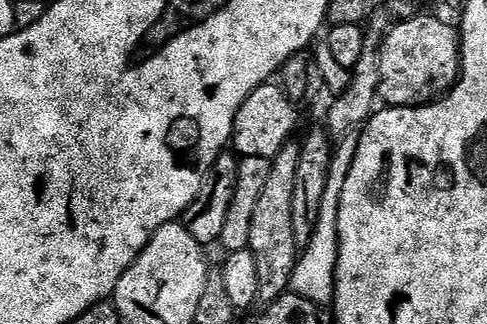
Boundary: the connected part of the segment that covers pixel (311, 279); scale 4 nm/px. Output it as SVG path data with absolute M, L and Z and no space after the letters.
M351 129L344 137L335 142L332 150L332 162L326 179L326 195L322 195L322 212L318 215L318 227L314 227L314 235L310 235L310 243L303 246L297 256L294 275L290 286L291 292L302 295L302 299L310 299L310 303L331 306L332 296L336 290L336 264L338 263L338 207L342 187L346 187L346 175L350 175L350 167L354 163L354 155L358 155L358 143L361 130Z

